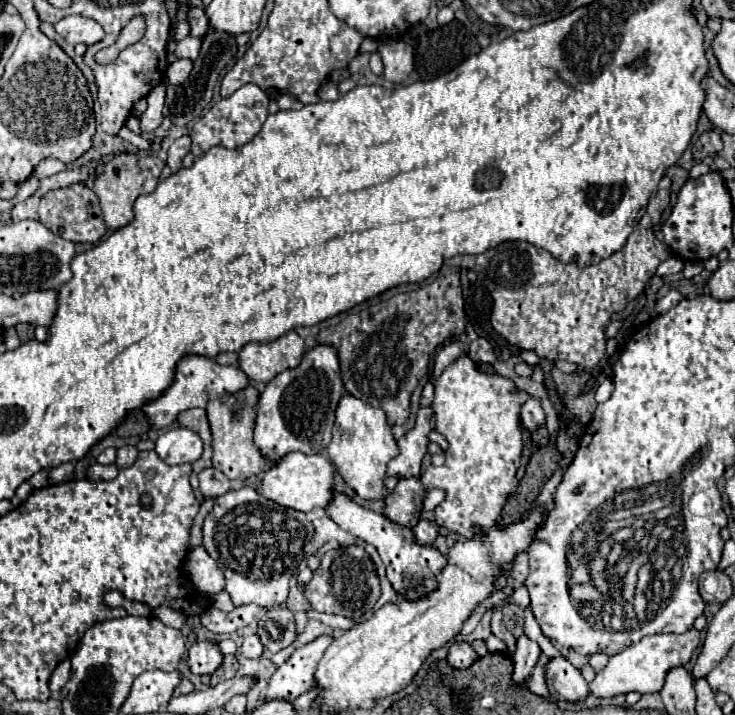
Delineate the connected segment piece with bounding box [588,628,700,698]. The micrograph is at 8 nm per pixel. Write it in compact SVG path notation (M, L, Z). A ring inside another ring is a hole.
M696 628L684 632L684 634L654 634L644 636L638 644L628 646L624 652L612 656L604 670L596 674L596 678L588 684L590 692L598 698L612 698L618 694L628 692L640 692L640 694L652 694L660 692L664 686L664 678L672 668L686 666L694 654L694 650L700 644L700 632Z

